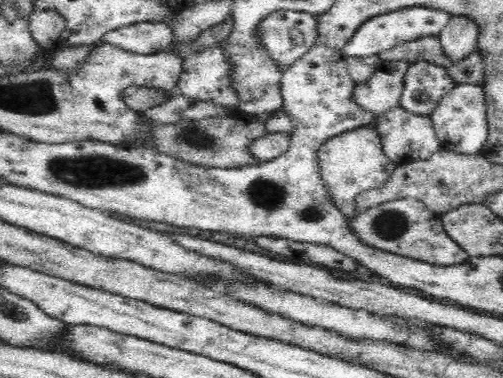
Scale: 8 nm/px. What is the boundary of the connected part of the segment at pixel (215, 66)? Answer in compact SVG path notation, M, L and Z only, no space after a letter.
M222 42L209 45L207 49L195 51L189 57L185 57L176 92L183 94L185 98L191 101L211 102L211 104L217 104L217 106L234 112L238 110L239 98L237 90L232 84L233 72L234 63L228 57Z

